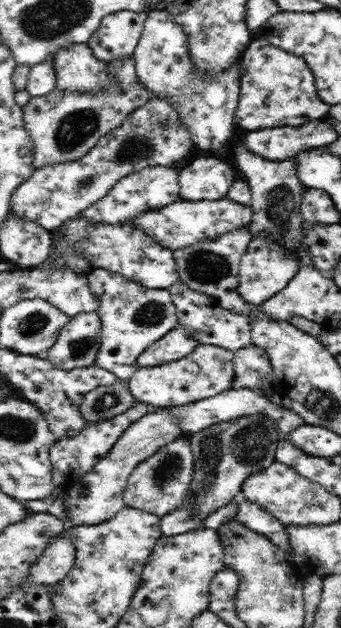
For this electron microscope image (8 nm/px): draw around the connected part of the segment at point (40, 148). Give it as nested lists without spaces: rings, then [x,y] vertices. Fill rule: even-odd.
[[[122,55],[119,58],[108,59],[106,68],[110,72],[110,83],[105,88],[99,88],[97,91],[70,91],[60,90],[57,86],[43,96],[31,97],[28,103],[22,106],[24,114],[25,128],[29,131],[29,136],[33,139],[33,166],[40,167],[45,163],[69,162],[73,159],[81,158],[87,154],[90,148],[105,136],[107,132],[115,130],[118,126],[124,124],[124,120],[134,110],[145,106],[151,97],[148,88],[139,81],[137,76],[134,57]]]

